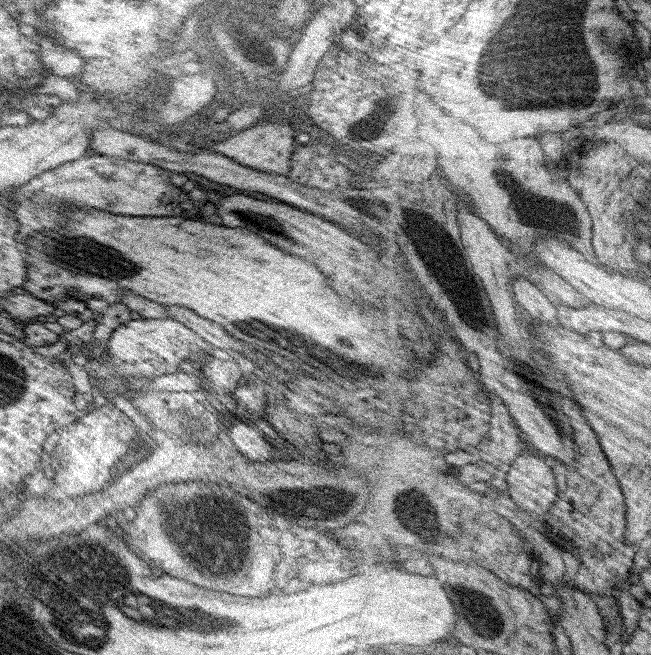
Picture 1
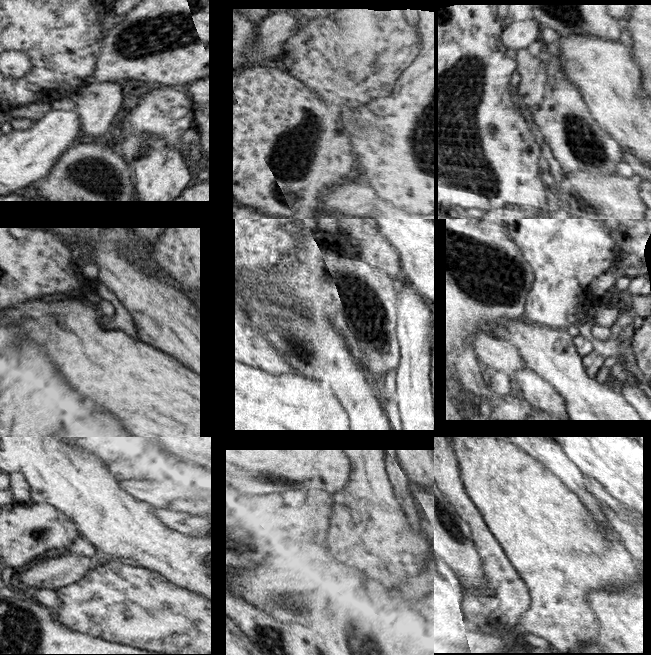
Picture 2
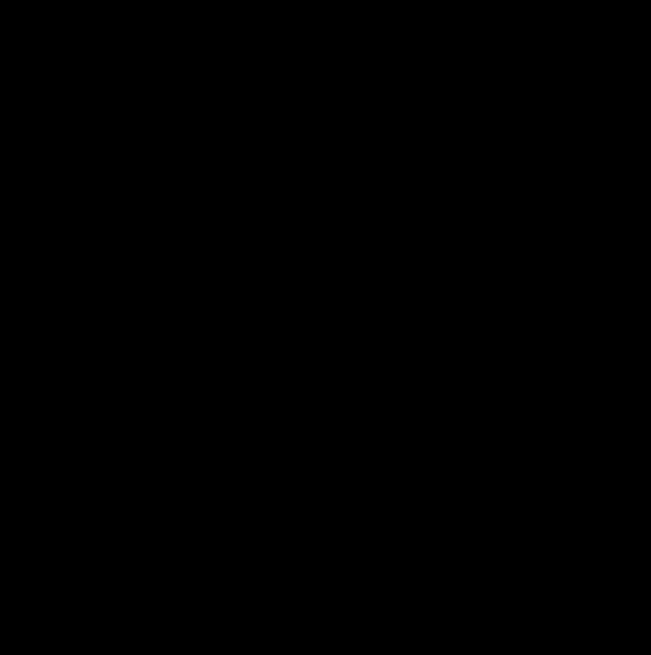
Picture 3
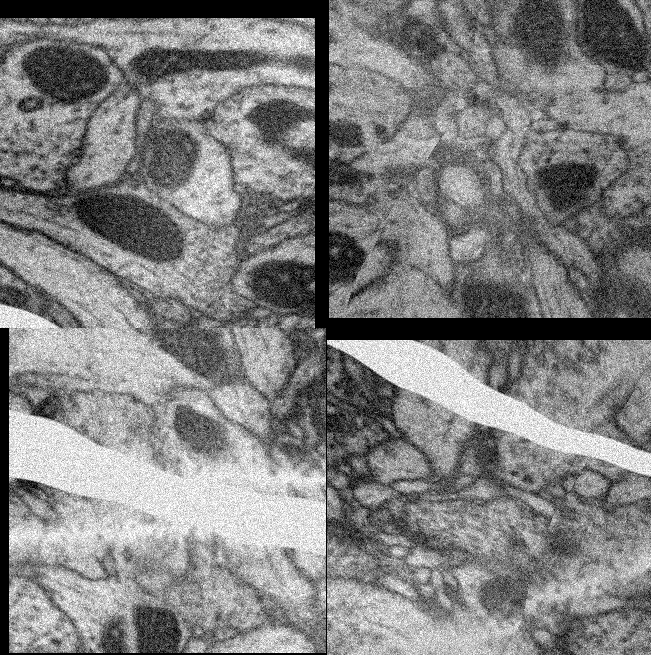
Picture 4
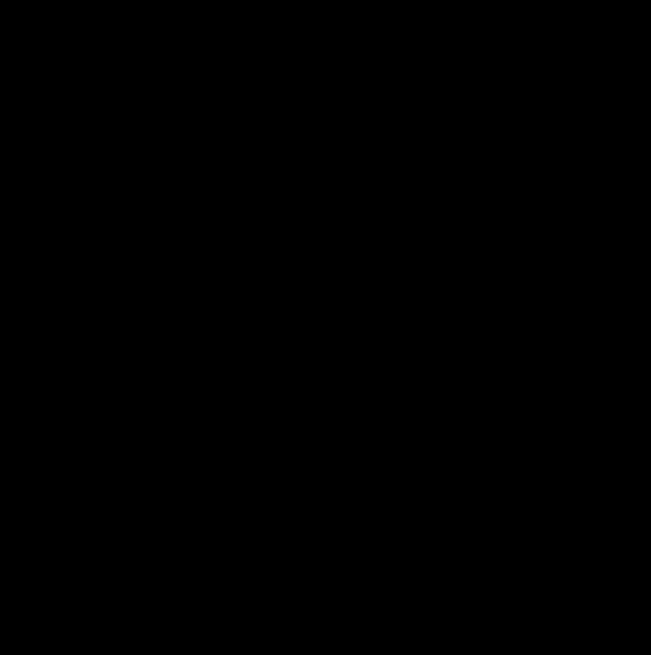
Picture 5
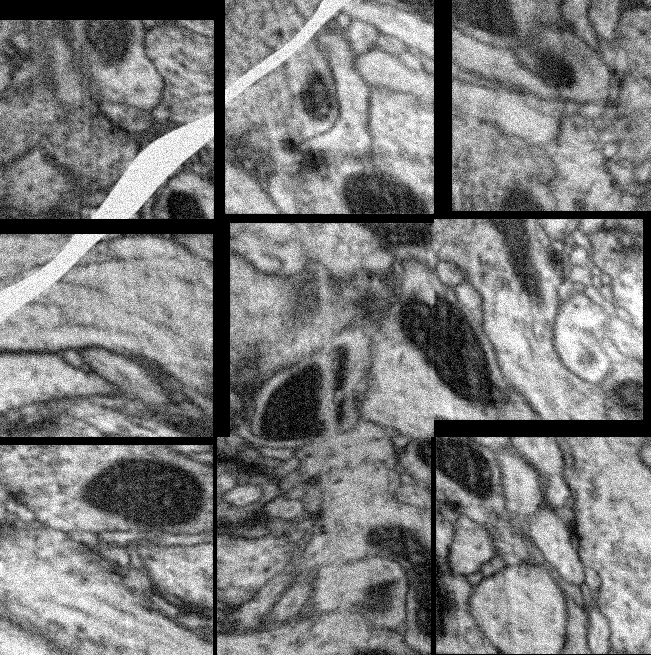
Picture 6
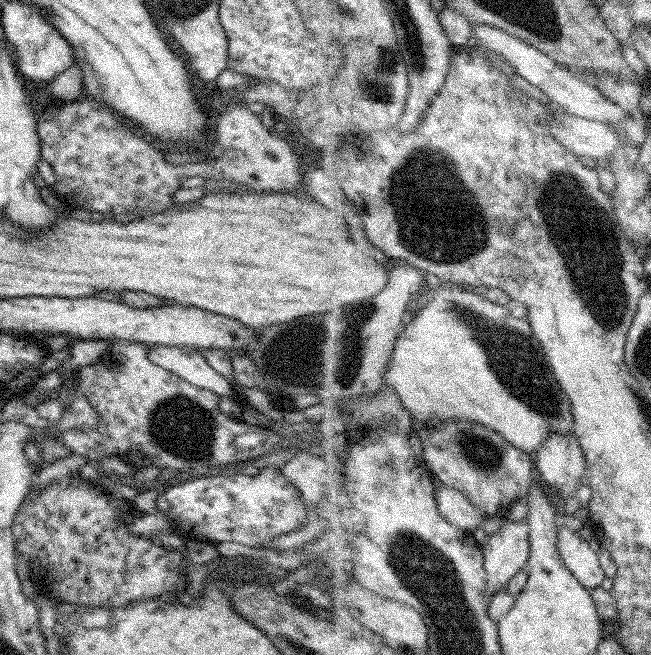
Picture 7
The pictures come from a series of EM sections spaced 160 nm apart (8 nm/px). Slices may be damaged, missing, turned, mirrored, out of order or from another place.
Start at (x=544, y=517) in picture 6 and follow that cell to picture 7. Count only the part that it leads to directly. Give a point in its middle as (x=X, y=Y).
(x=584, y=562)

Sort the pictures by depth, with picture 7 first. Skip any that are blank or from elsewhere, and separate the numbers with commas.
7, 6, 4, 2, 1

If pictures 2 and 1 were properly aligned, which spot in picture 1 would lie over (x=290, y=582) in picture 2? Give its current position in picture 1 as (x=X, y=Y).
(x=342, y=478)

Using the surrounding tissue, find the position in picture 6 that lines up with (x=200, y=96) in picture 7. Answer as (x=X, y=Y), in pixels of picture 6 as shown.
(x=134, y=119)

